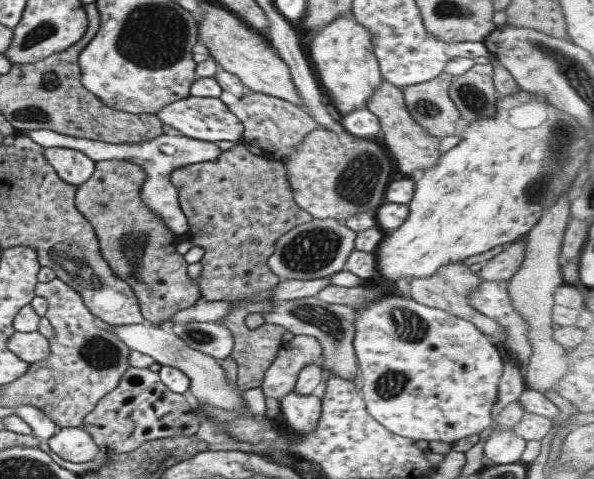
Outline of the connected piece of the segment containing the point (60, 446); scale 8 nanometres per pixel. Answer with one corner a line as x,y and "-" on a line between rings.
67,427
58,430
55,436
46,441
53,454
69,462
91,462
102,455
89,431
80,427

